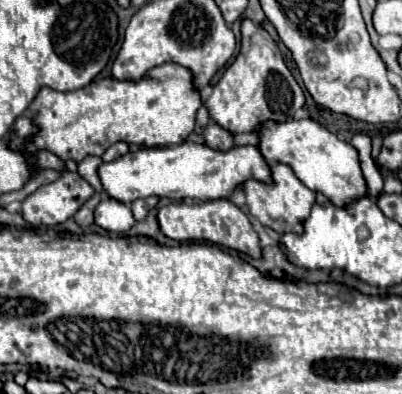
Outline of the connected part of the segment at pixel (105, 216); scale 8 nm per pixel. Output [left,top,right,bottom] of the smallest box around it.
[94,197,136,235]

